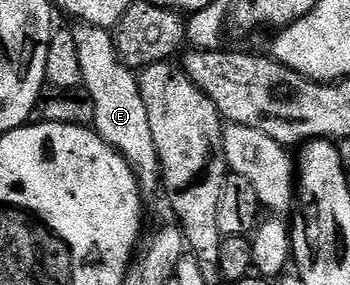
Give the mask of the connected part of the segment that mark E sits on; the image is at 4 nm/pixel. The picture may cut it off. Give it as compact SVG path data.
M80 22L71 31L78 46L78 62L82 65L82 87L94 98L94 131L124 157L141 189L159 189L162 184L160 159L158 150L154 150L154 134L150 134L150 117L146 114L146 102L142 102L137 73L116 57L109 29Z

